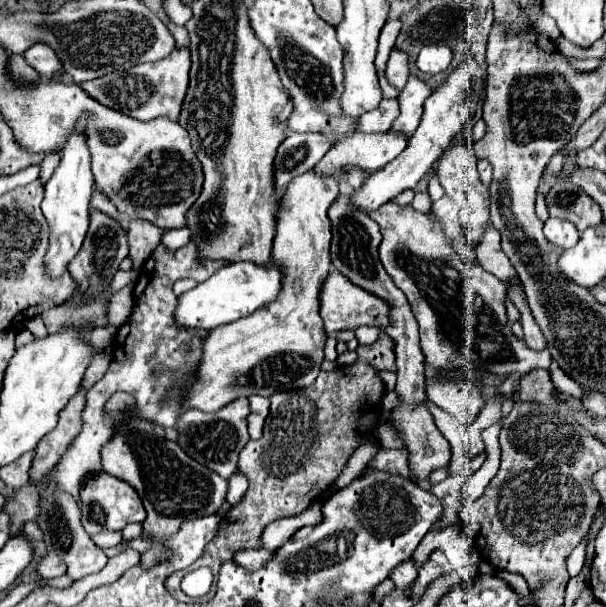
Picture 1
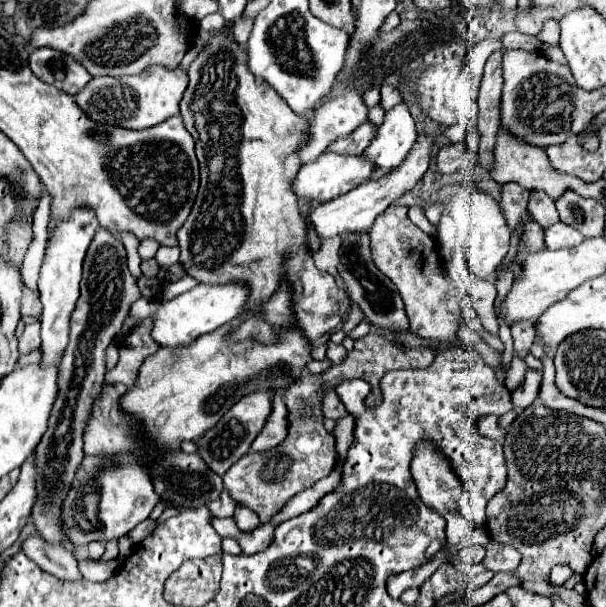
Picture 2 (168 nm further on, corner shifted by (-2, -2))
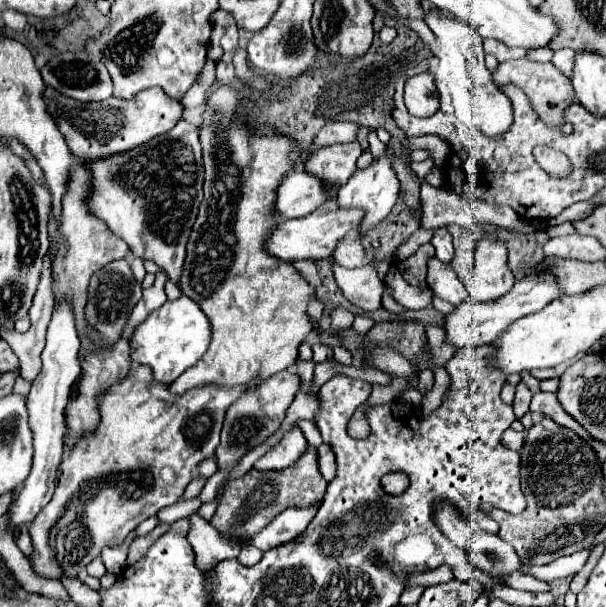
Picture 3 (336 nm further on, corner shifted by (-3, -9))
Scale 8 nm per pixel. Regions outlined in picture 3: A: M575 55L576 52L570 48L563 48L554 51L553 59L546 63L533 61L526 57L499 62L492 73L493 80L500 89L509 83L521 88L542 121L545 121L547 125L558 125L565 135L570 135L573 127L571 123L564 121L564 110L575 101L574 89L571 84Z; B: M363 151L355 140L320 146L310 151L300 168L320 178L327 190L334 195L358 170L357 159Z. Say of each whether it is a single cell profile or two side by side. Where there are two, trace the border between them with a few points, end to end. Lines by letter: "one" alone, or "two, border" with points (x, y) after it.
A: two, border (550, 63), (560, 71), (570, 79)
B: one

